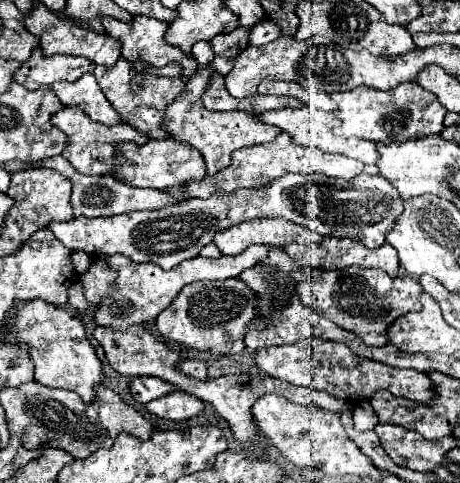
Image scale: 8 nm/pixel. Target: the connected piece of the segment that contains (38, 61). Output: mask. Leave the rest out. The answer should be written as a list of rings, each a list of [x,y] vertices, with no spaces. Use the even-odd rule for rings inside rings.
[[[37,47],[33,49],[29,61],[25,61],[17,69],[17,83],[33,91],[43,85],[51,85],[55,81],[73,83],[87,71],[91,71],[91,61],[85,57],[67,57],[67,55],[45,57]]]

